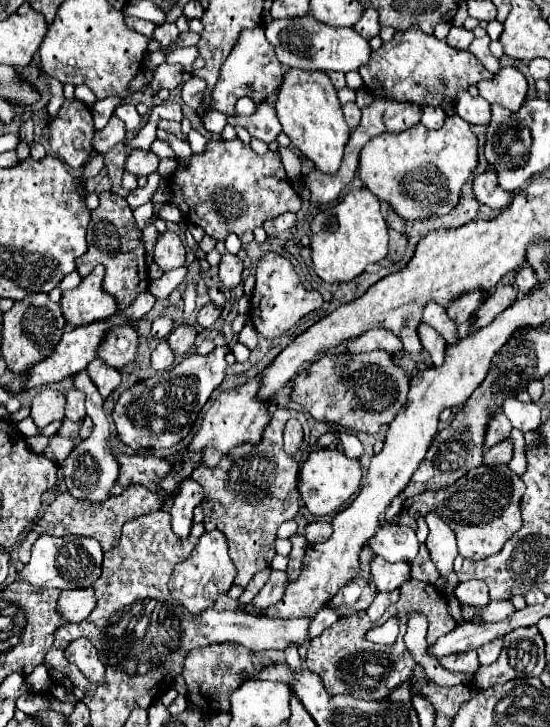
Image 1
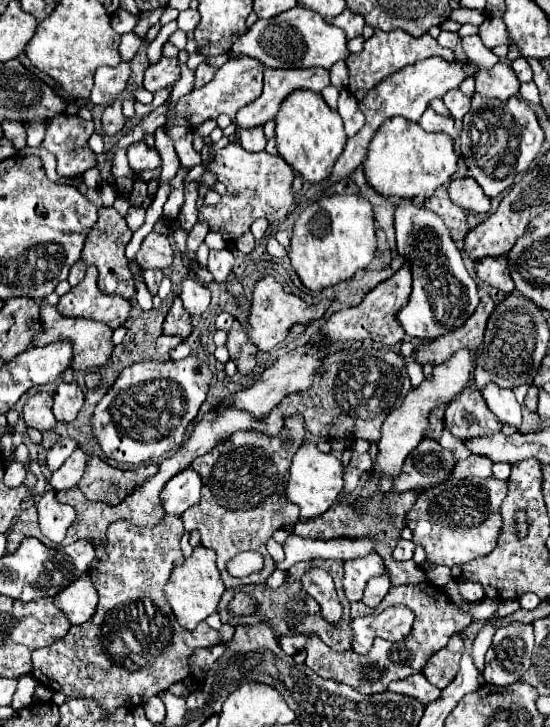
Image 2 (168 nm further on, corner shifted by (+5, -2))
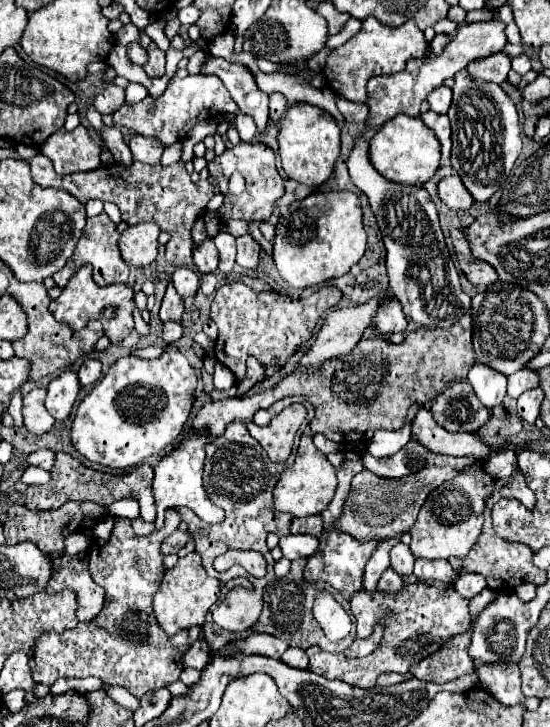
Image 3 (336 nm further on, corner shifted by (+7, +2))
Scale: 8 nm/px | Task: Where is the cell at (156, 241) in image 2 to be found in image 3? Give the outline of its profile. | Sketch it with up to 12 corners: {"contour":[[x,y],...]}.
{"contour":[[129,226],[119,252],[129,266],[149,266],[157,256],[159,226]]}

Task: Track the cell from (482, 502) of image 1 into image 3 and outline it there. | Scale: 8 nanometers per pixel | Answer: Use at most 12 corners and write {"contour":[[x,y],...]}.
{"contour":[[493,478],[443,482],[409,530],[413,556],[463,558],[481,534]]}

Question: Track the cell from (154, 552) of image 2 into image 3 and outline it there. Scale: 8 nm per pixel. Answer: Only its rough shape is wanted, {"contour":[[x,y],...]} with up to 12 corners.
{"contour":[[115,518],[91,548],[105,608],[45,632],[35,682],[97,676],[141,698],[179,680],[187,630],[153,616],[165,526],[137,536]]}

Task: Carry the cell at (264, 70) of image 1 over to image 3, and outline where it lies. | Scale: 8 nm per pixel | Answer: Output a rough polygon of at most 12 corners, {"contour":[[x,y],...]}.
{"contour":[[173,76],[113,122],[173,144],[203,118],[237,112],[217,76]]}

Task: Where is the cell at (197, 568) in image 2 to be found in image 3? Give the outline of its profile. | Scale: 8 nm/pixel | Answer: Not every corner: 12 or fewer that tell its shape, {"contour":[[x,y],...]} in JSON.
{"contour":[[189,552],[167,570],[153,614],[169,636],[201,626],[221,582]]}

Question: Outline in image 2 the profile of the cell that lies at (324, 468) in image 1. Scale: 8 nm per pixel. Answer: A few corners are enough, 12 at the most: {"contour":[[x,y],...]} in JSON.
{"contour":[[313,442],[293,456],[287,500],[303,518],[327,512],[343,464]]}

